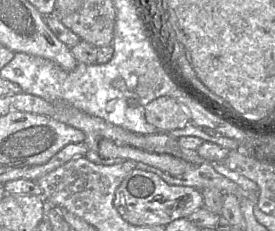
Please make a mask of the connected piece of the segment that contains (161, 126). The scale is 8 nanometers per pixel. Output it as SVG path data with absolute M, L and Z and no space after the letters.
M161 96L149 102L145 118L161 132L181 129L190 121L188 109L172 96Z

